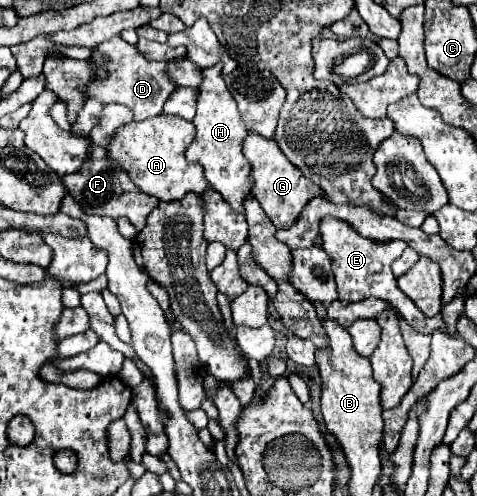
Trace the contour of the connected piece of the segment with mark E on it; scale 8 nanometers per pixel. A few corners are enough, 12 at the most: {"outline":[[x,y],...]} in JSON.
{"outline":[[320,222],[342,304],[386,300],[430,334],[426,318],[398,288],[390,264],[408,244],[362,238],[346,222]]}

